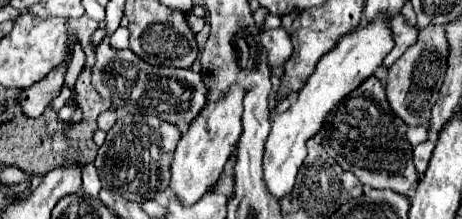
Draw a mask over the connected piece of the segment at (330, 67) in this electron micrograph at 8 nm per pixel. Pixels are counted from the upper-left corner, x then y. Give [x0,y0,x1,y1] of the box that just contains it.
[264,16,394,200]

